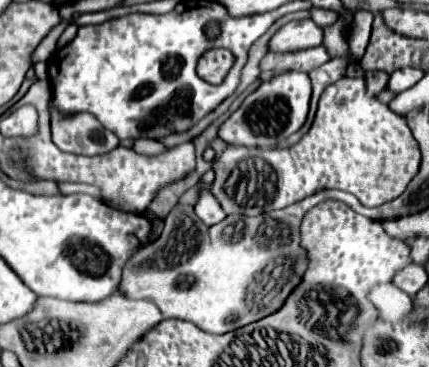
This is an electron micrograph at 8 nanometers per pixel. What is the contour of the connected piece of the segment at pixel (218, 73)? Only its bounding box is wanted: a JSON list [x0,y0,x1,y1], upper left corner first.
[197,50,233,84]

